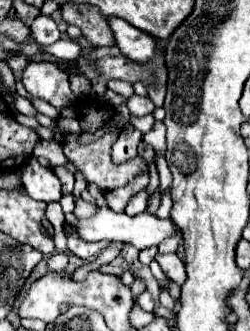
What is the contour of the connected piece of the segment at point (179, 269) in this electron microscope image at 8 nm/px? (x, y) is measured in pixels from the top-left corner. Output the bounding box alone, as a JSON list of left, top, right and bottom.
[155,253,185,285]

